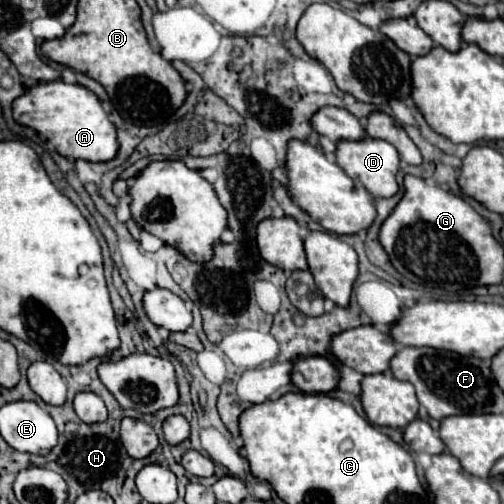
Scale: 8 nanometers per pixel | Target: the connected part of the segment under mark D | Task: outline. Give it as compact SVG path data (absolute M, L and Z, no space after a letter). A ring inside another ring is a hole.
M359 139L359 141L339 141L335 149L337 165L351 177L363 183L363 187L377 197L393 197L399 191L395 181L395 173L399 169L399 153L397 149L381 139Z

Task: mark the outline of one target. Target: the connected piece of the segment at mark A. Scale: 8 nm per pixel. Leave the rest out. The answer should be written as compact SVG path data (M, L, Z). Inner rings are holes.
M63 81L37 83L13 101L13 119L47 137L67 159L109 161L119 151L117 133L108 113L101 107L97 95L83 85L69 85Z

